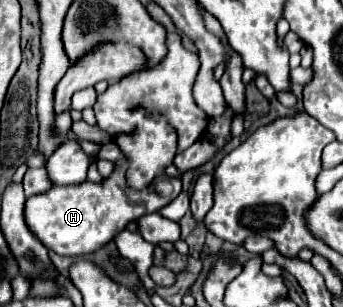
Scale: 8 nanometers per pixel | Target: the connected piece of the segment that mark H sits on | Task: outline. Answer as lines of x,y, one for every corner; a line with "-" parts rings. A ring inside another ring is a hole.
113,146
113,164
115,170
109,178
103,178
101,182
81,182
73,186
53,186
51,190
27,198
25,204
25,220
33,234
53,252
61,256
85,256
91,254
127,228
129,222
139,220
145,214
153,214
167,206
171,200
175,200
181,192
181,178
169,178
169,176
157,176
151,180
149,186
143,190
135,190
125,180
127,160
121,154
119,146

